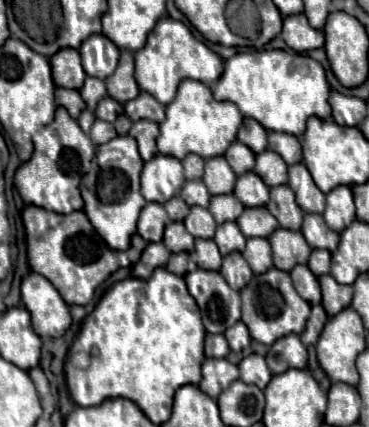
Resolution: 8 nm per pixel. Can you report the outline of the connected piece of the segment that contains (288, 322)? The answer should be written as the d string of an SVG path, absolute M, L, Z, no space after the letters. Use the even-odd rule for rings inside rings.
M272 267L264 275L254 275L252 281L240 291L240 295L244 303L242 323L248 327L254 341L272 345L276 339L284 335L290 335L290 333L300 335L304 331L310 315L310 303L300 299L300 295L292 287L290 273Z

